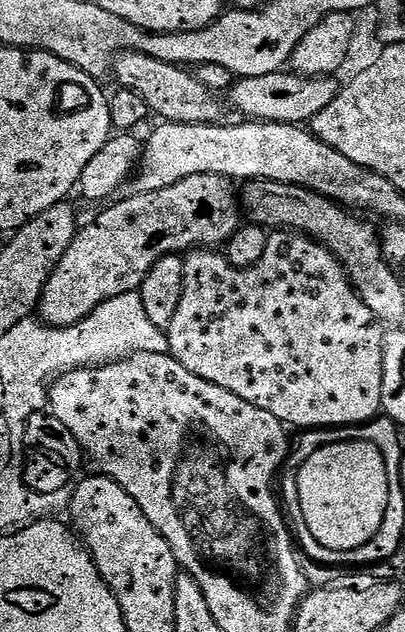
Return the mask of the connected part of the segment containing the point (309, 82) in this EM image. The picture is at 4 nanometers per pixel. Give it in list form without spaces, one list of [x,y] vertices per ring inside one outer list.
[[[280,71],[256,77],[241,77],[229,90],[231,105],[244,118],[256,121],[276,121],[282,125],[302,126],[316,117],[333,99],[337,99],[340,82],[330,77],[303,77],[294,71]]]

